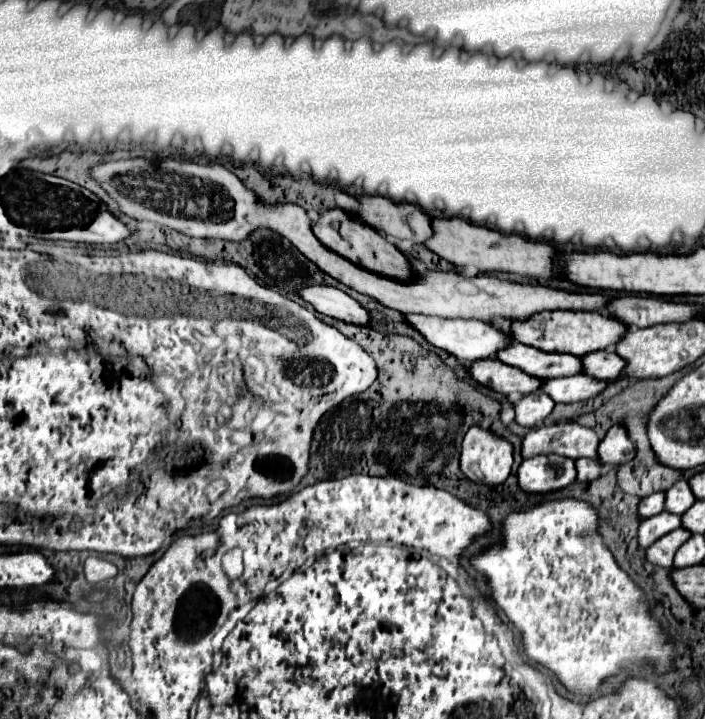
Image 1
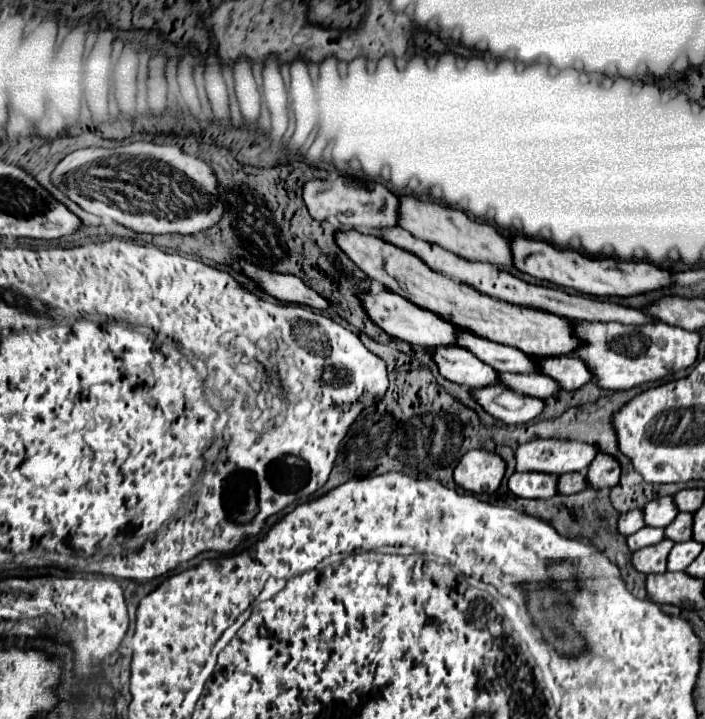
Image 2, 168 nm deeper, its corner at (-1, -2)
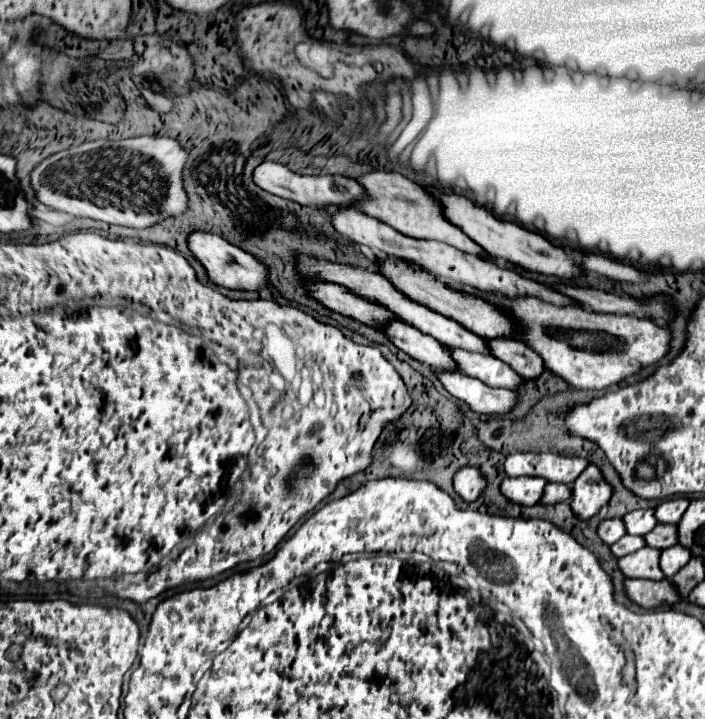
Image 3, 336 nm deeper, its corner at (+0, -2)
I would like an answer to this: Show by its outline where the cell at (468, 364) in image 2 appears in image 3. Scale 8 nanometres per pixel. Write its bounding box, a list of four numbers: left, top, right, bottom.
[383,320,457,372]

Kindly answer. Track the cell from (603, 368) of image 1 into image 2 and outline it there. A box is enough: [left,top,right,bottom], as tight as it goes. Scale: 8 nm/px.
[532,356,592,390]

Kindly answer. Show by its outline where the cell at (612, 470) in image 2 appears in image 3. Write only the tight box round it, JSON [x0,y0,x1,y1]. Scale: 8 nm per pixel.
[571,464,611,518]

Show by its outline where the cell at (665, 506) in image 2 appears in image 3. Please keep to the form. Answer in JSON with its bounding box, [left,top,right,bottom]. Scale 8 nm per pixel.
[623,508,659,536]

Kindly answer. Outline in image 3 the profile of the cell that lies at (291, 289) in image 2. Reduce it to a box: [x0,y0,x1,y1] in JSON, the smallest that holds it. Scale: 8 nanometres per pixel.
[189,232,271,290]

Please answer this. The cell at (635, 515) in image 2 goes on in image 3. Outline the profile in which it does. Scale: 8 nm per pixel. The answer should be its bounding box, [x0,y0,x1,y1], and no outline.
[599,518,625,544]

